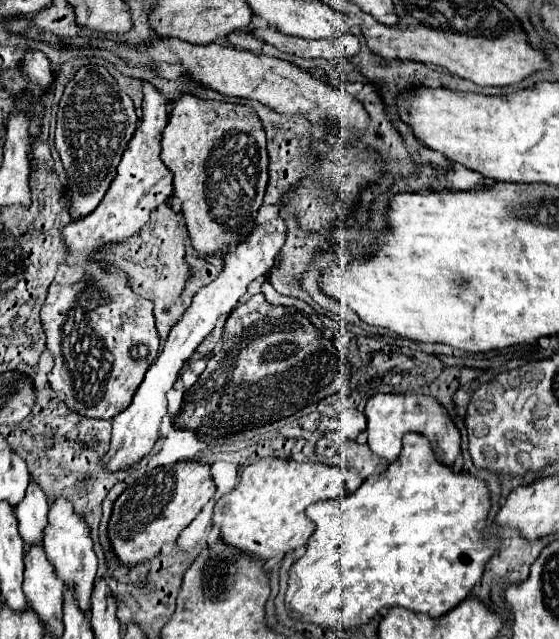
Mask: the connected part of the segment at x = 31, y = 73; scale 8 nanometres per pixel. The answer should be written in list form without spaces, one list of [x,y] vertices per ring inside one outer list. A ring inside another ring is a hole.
[[[27,51],[25,53],[25,61],[23,61],[23,69],[21,69],[31,81],[49,87],[55,79],[55,75],[51,73],[51,61],[41,53],[41,51]]]

